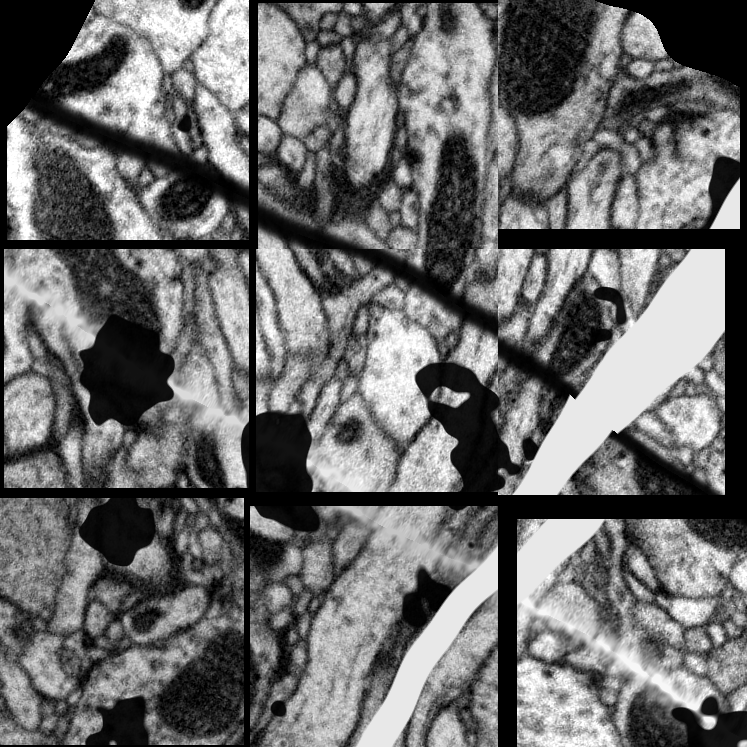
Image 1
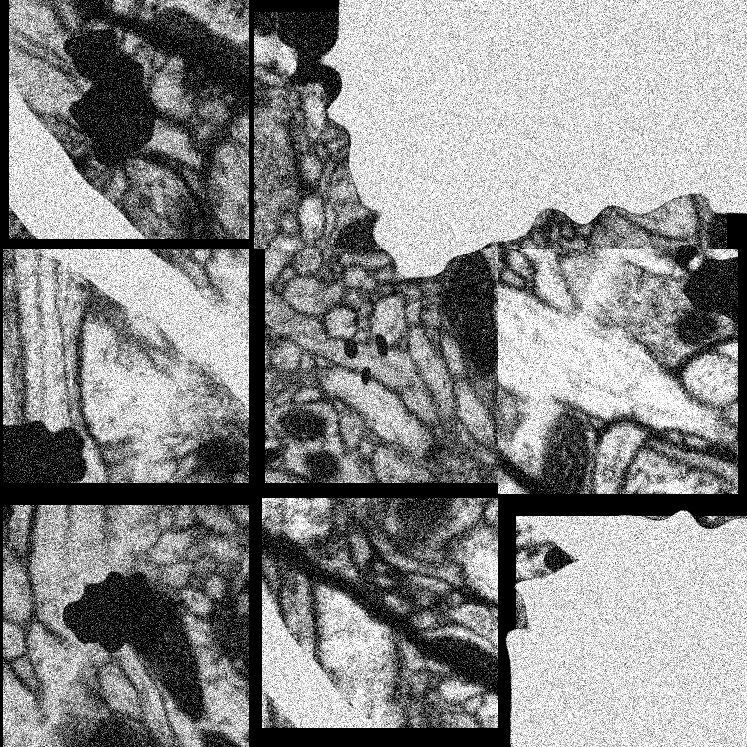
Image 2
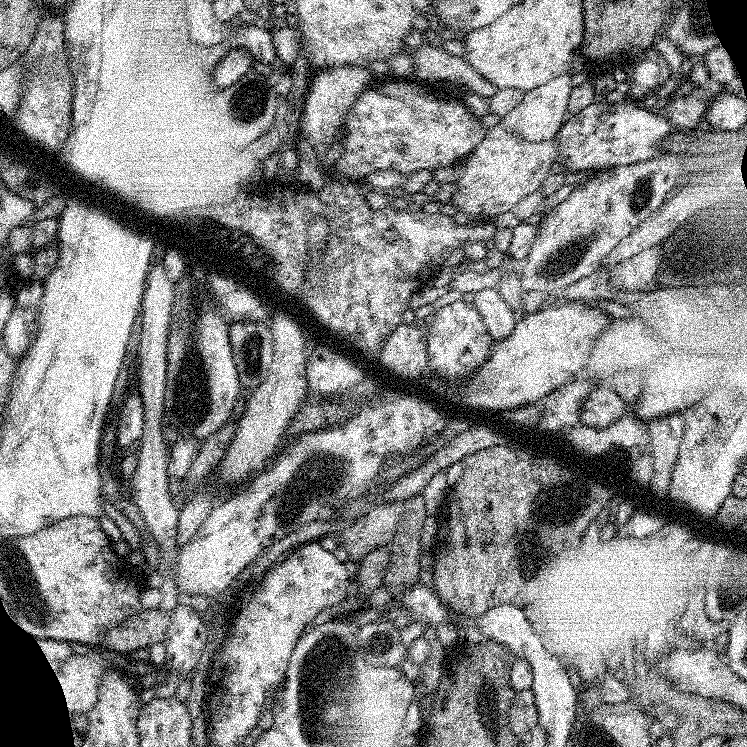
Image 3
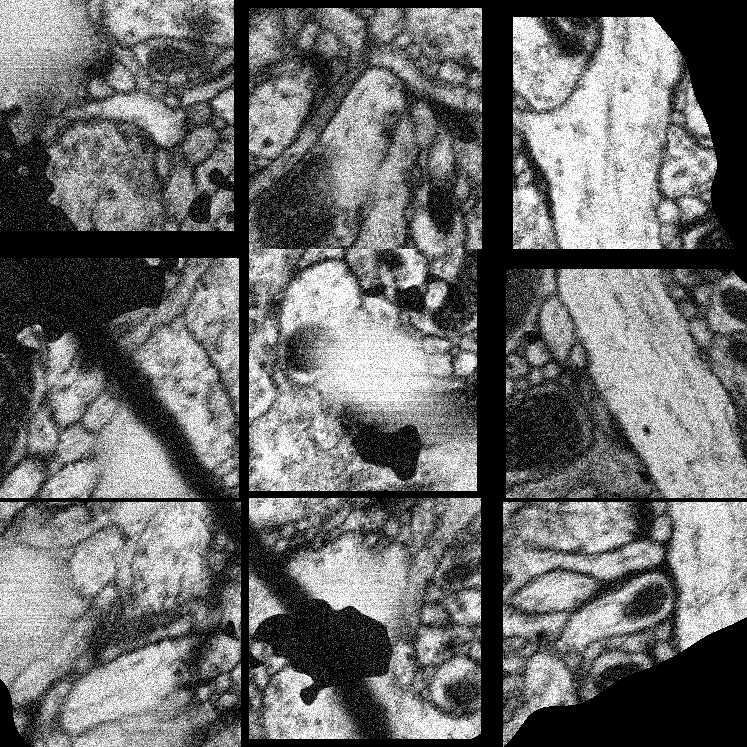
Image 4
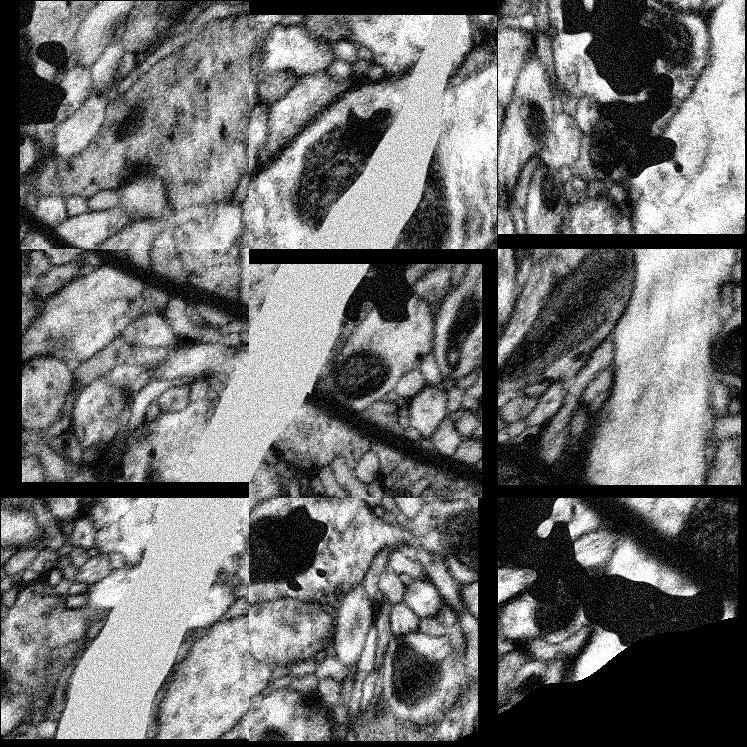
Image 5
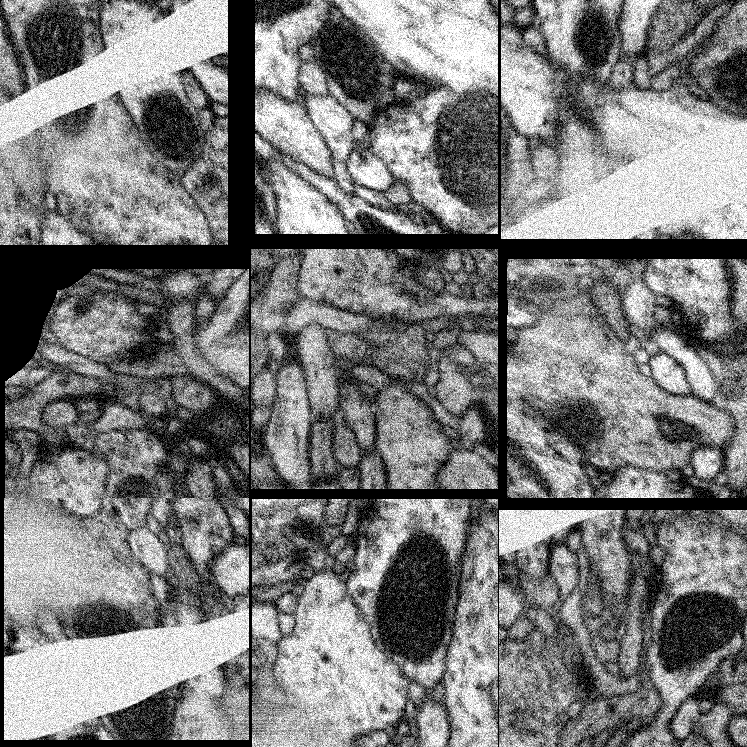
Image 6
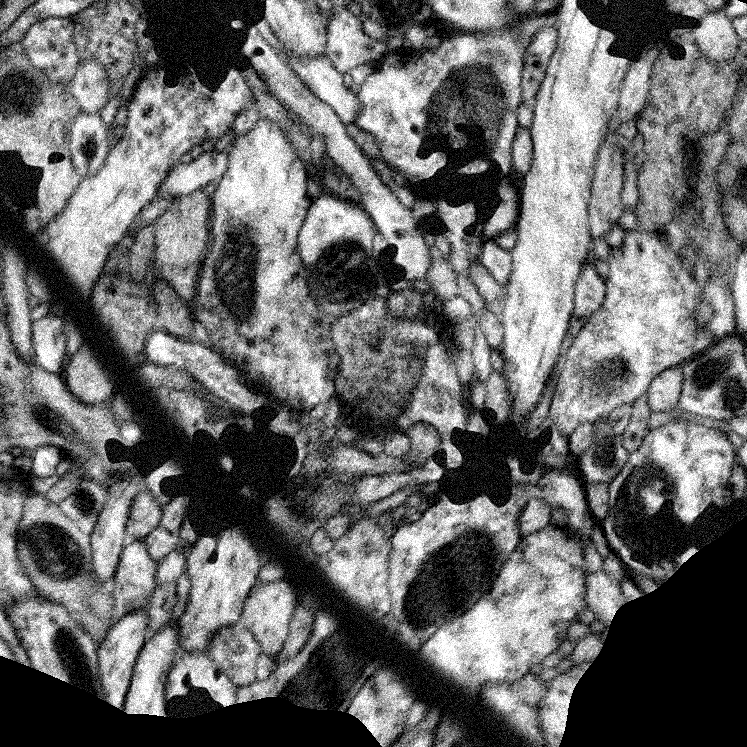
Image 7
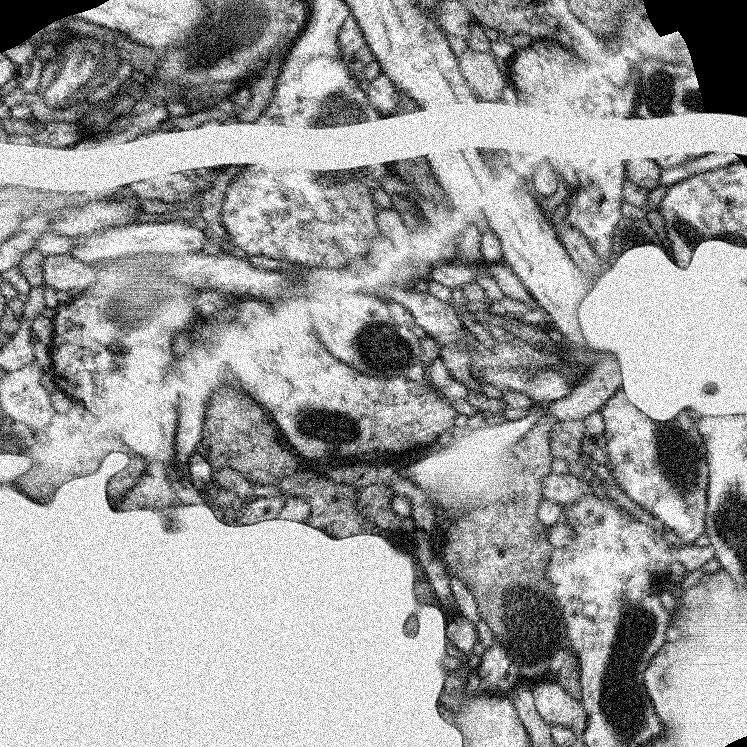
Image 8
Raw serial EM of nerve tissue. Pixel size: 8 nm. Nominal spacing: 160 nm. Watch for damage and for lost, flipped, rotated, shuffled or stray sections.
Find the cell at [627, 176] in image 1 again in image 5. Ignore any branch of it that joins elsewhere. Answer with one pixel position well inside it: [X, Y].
[50, 212]

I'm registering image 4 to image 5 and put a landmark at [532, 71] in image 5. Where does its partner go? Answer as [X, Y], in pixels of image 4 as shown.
[394, 106]

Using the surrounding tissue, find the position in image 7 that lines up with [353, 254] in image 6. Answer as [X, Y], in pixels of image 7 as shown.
[198, 395]

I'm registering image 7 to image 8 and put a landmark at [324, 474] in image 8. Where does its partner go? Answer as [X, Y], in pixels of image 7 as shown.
[204, 349]

